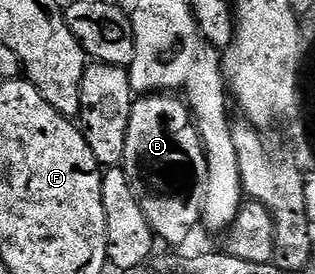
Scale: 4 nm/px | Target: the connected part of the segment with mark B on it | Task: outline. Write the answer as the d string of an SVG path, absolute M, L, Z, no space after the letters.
M158 91L153 95L139 96L135 100L128 119L128 139L124 139L121 168L126 170L132 191L140 203L140 209L144 211L144 219L148 219L159 242L178 245L189 239L194 228L199 228L204 195L208 191L208 159L198 126L194 124L194 115L181 96Z

